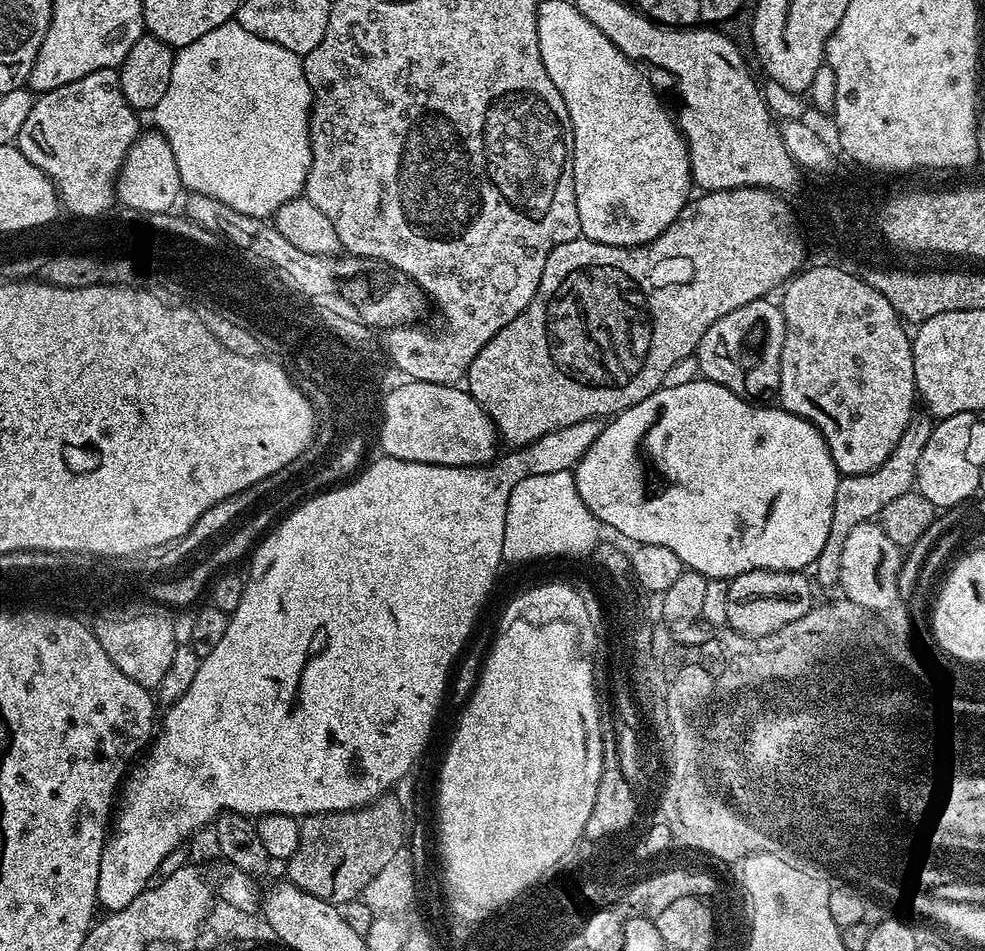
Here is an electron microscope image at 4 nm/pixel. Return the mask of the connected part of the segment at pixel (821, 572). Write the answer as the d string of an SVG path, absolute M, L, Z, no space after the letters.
M925 413L913 415L898 445L882 466L866 474L841 477L834 494L834 514L830 518L830 534L826 538L826 546L822 546L822 554L818 554L814 565L814 573L816 572L814 580L819 587L820 584L828 588L831 584L841 583L842 545L846 542L846 534L850 534L854 526L875 521L881 510L890 506L890 502L894 502L894 498L902 498L902 494L910 492L915 487L918 460L932 433L932 425L931 417Z

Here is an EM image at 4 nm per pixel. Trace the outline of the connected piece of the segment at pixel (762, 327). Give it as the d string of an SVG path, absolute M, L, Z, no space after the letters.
M771 299L755 300L746 302L746 306L738 306L738 310L730 310L718 322L706 330L702 342L696 347L694 360L700 363L699 375L706 380L713 380L726 390L743 396L746 400L753 402L764 402L767 396L775 397L780 390L780 363L782 362L782 342L786 342L786 322L780 309L779 303Z

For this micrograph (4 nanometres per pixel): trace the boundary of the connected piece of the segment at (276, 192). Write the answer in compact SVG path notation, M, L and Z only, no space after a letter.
M229 22L218 26L218 30L210 30L210 34L202 34L198 42L190 42L190 46L175 49L173 69L170 73L170 84L166 94L159 99L156 108L150 112L155 131L163 134L174 150L174 162L178 162L181 185L189 193L208 195L233 207L239 214L259 216L263 218L275 217L276 211L286 202L297 199L304 191L304 183L310 170L310 138L308 137L308 118L312 111L312 87L304 73L304 62L299 55L291 53L285 46L266 38L256 37L249 30L244 30L237 22Z

